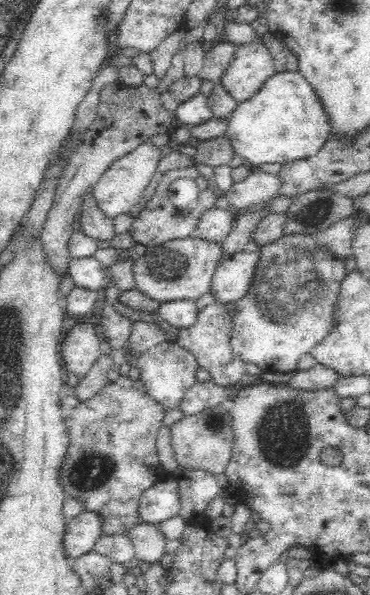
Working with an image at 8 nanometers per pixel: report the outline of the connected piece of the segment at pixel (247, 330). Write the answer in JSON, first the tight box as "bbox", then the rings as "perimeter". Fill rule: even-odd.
{"bbox":[230,234,348,373],"perimeter":[[[284,234],[277,240],[271,241],[257,249],[257,261],[255,261],[255,269],[251,273],[251,281],[249,281],[249,289],[247,293],[238,299],[234,316],[232,317],[232,330],[230,333],[233,351],[242,358],[246,363],[257,365],[264,372],[273,373],[289,373],[297,368],[297,364],[303,355],[310,353],[316,345],[319,345],[329,333],[332,332],[334,326],[334,309],[338,297],[340,296],[340,285],[344,277],[348,274],[348,269],[345,264],[345,259],[338,255],[333,255],[326,247],[321,246],[317,242],[318,237],[313,237],[311,234]]]}

